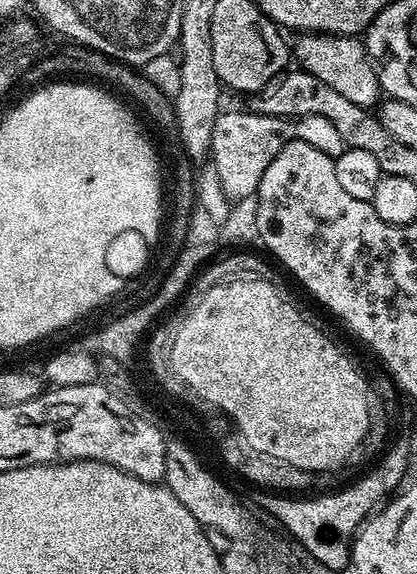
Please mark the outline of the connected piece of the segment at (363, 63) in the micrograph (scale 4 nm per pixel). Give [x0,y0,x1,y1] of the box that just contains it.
[292,32,379,108]

